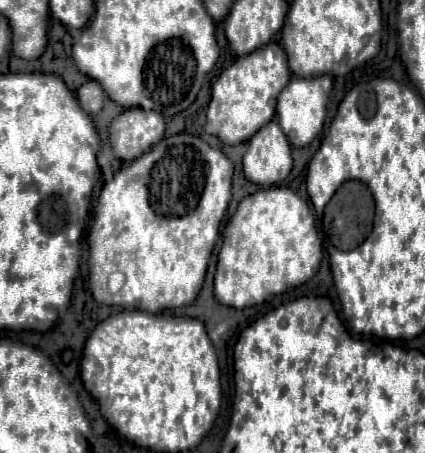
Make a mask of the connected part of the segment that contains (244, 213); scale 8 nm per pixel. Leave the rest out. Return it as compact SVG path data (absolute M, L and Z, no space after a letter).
M272 186L245 197L235 215L229 219L223 231L223 247L217 257L215 297L229 307L243 309L263 303L269 295L283 293L287 289L307 283L317 271L323 259L322 240L315 229L315 217L301 196L286 186Z

